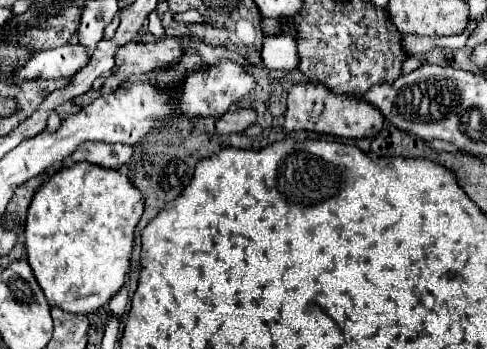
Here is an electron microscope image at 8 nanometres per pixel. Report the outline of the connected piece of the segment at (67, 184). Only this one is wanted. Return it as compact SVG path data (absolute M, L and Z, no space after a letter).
M79 162L55 172L33 196L25 226L27 262L39 286L45 292L49 306L57 306L65 312L93 314L109 304L109 300L123 288L127 274L133 270L131 254L135 228L143 216L145 198L131 184L127 174L111 168L99 168L89 162Z

